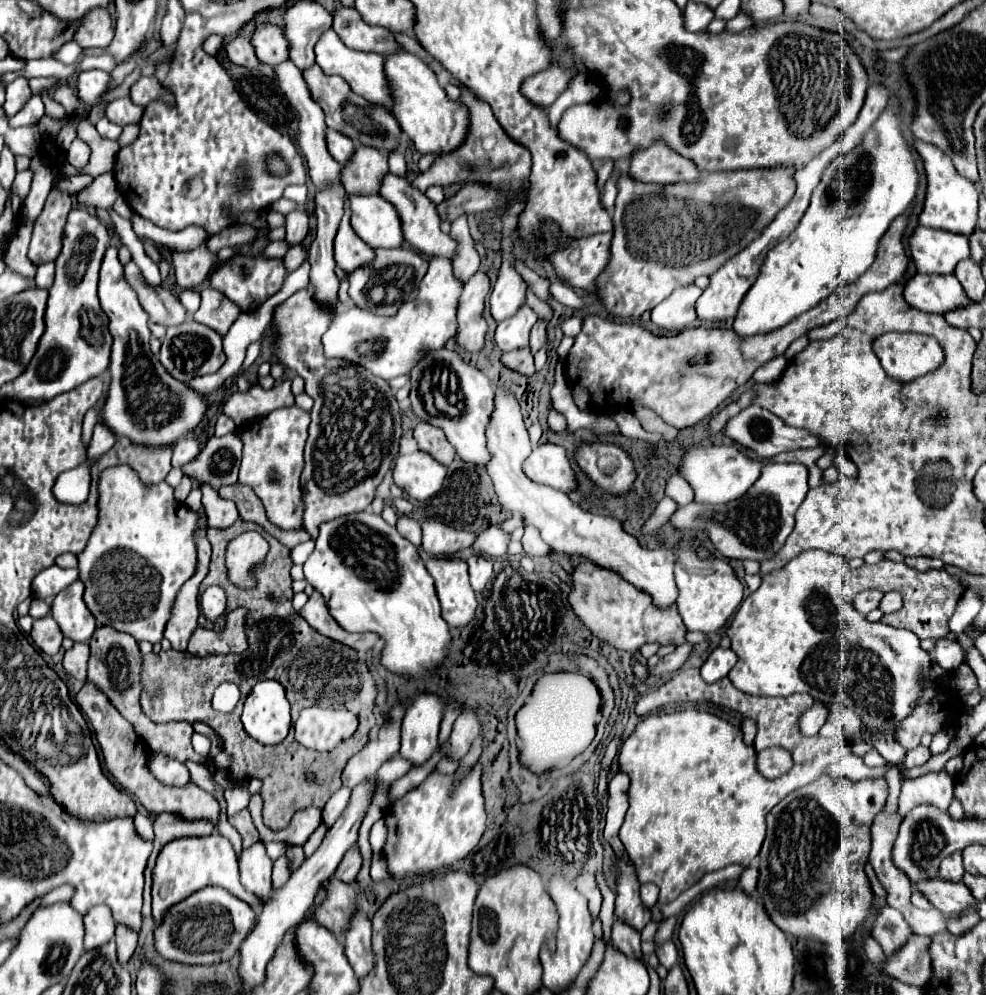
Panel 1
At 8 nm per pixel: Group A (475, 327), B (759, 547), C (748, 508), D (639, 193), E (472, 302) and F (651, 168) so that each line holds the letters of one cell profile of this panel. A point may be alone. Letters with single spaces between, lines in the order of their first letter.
A E
B C
D
F

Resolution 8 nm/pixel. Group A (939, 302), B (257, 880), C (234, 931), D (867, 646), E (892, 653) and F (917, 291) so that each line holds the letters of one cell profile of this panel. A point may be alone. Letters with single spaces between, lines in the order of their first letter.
A F
B
C
D E

